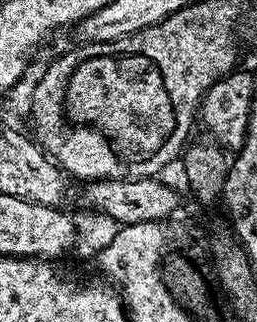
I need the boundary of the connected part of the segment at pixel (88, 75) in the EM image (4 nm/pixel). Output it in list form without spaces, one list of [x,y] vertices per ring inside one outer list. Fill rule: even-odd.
[[[123,50],[85,56],[71,66],[65,80],[59,114],[61,126],[67,130],[89,130],[89,134],[97,134],[109,146],[111,160],[122,161],[115,162],[117,170],[111,172],[111,178],[143,178],[143,172],[131,172],[133,166],[151,160],[179,130],[177,126],[181,126],[177,116],[171,118],[162,80],[163,68],[143,56],[143,52]]]

